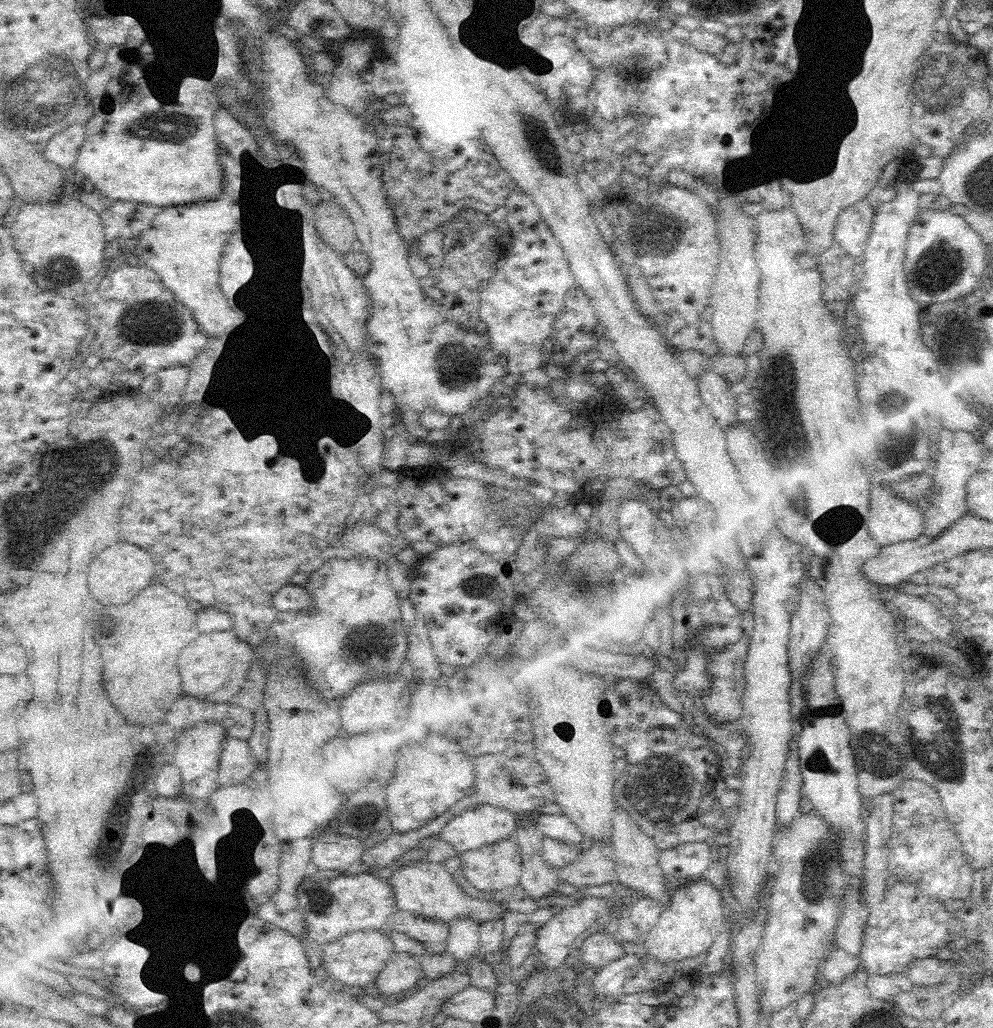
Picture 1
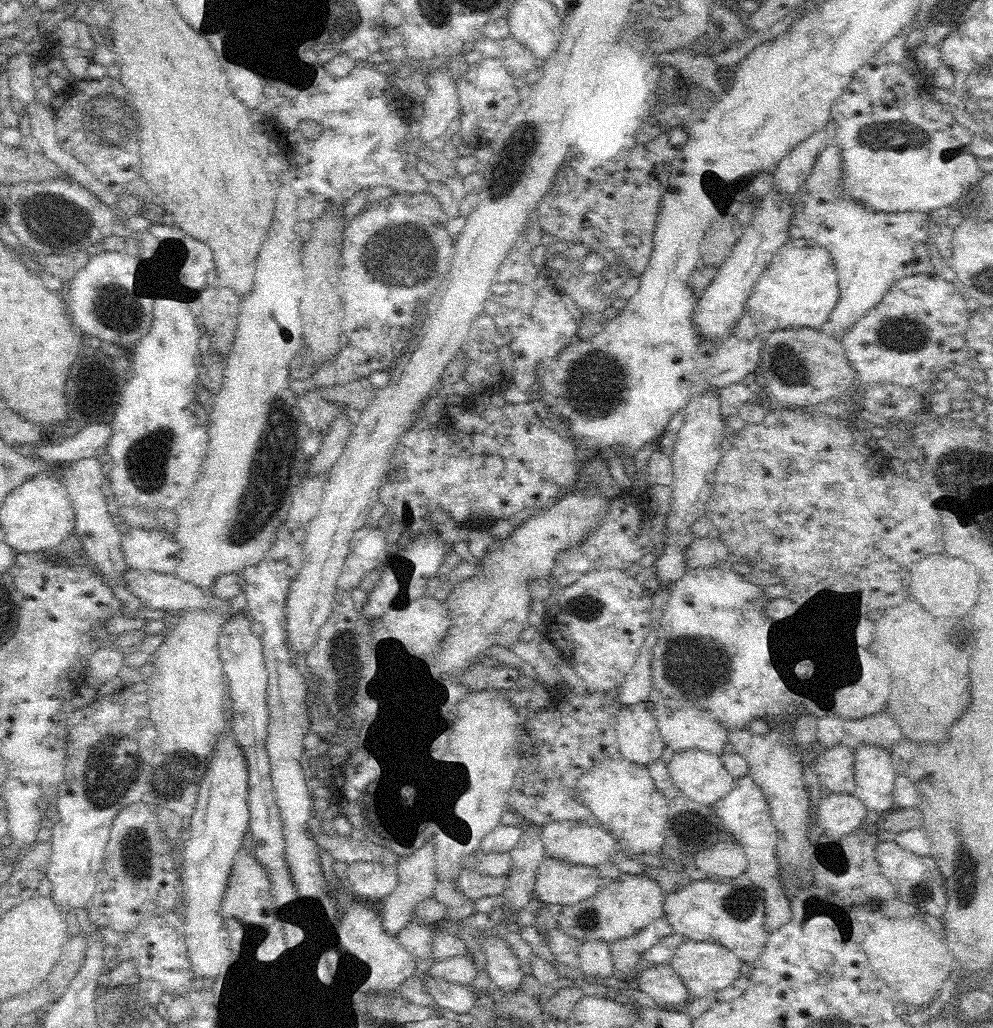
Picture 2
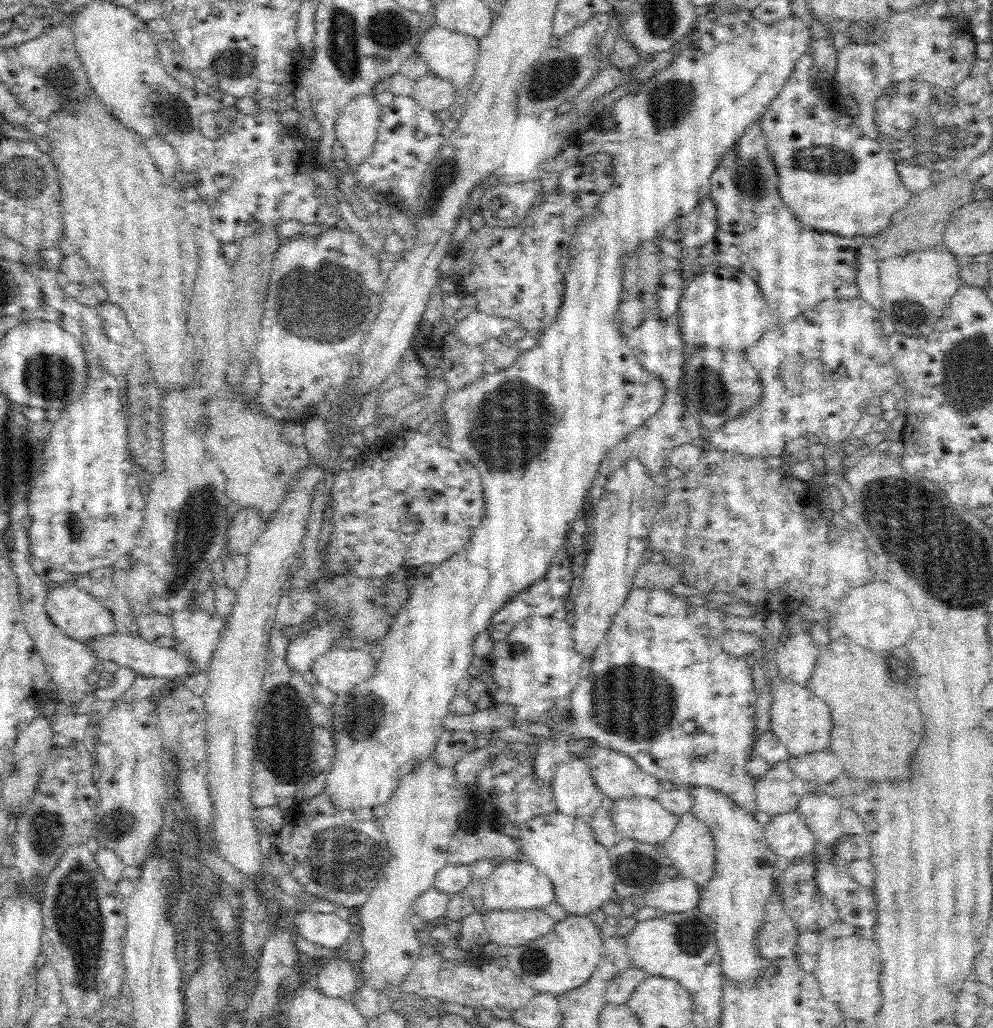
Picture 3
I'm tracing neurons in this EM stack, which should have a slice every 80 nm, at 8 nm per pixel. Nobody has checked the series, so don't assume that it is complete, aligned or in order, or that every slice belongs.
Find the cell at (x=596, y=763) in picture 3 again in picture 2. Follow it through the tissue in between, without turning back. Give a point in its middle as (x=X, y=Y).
(x=683, y=725)

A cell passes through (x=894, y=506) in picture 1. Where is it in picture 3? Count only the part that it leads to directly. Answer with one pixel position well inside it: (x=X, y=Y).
(x=82, y=616)

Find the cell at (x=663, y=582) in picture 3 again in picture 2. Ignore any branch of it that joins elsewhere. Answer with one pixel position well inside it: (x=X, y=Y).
(x=702, y=553)

